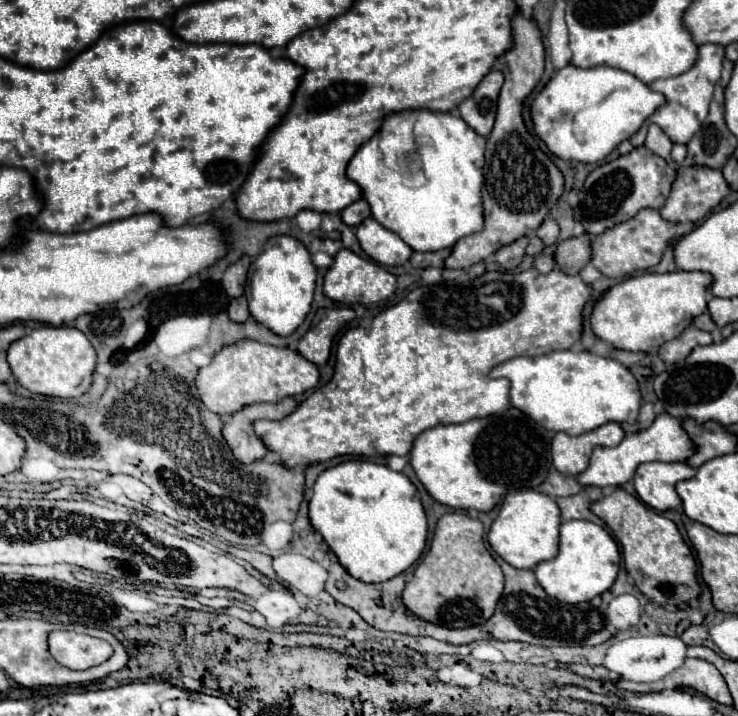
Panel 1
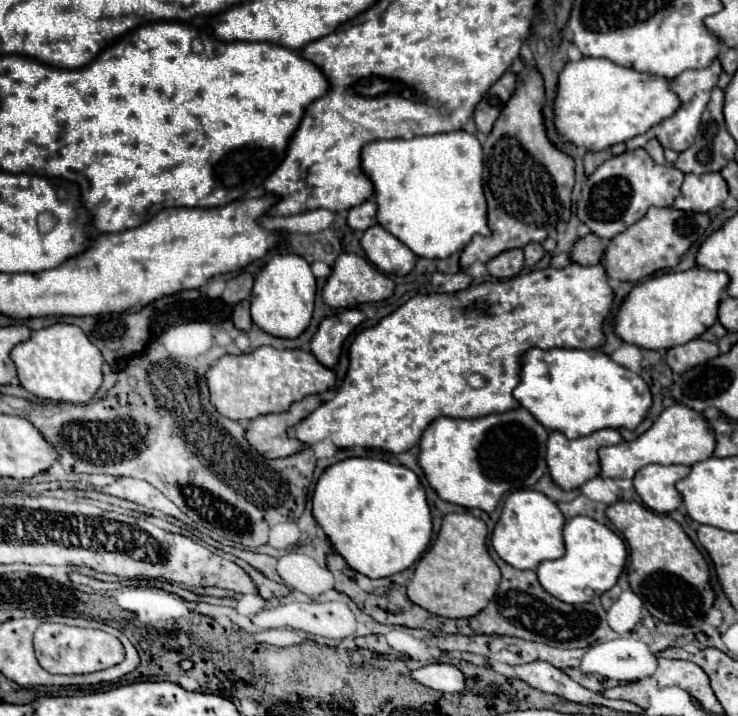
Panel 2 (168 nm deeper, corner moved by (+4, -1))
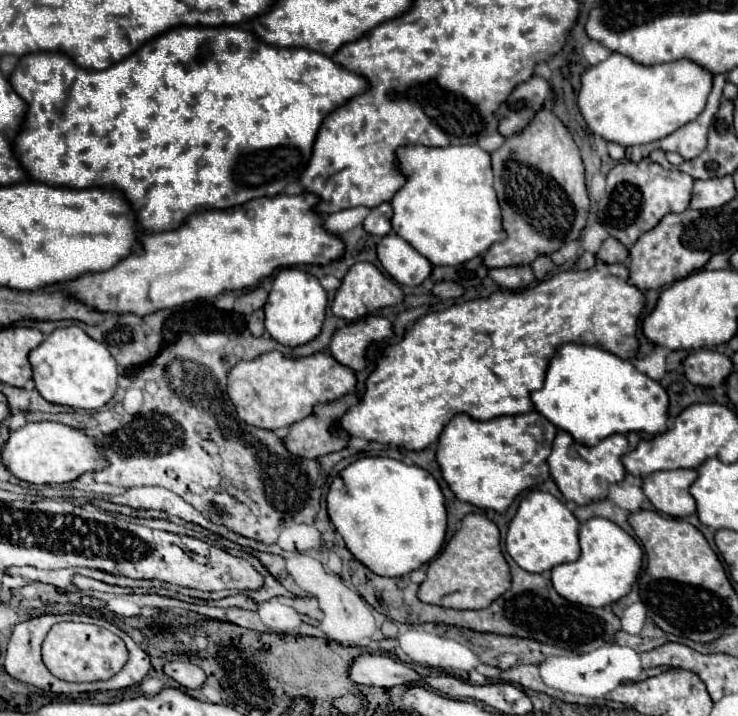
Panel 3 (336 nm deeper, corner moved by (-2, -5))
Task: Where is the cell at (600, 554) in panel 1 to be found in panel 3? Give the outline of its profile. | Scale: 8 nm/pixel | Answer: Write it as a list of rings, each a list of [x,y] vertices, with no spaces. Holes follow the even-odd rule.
[[[590,518],[580,526],[580,548],[582,554],[576,562],[558,564],[552,568],[552,584],[562,598],[582,606],[602,608],[614,604],[632,590],[632,584],[636,582],[642,568],[644,552],[626,530],[622,530],[612,520]]]

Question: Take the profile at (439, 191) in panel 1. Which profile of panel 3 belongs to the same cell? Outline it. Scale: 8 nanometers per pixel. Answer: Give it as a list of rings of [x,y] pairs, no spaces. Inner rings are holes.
[[[406,146],[396,156],[408,180],[392,198],[392,228],[434,266],[464,264],[506,238],[494,192],[490,154],[480,146]]]

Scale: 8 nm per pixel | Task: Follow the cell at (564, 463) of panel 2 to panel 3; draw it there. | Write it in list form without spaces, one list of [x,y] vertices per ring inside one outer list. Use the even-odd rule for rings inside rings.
[[[558,430],[554,446],[552,446],[552,454],[548,456],[548,464],[550,464],[552,478],[554,478],[556,486],[560,488],[562,496],[566,500],[576,502],[578,506],[586,506],[590,502],[604,500],[608,496],[608,486],[624,480],[626,470],[622,464],[622,456],[626,452],[628,452],[628,440],[622,434],[614,434],[606,440],[602,440],[598,446],[586,448],[586,446],[578,444],[568,432]]]

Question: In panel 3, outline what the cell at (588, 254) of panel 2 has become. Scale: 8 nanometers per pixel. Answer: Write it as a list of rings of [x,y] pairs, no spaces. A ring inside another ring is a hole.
[[[608,238],[608,240],[602,244],[602,248],[598,250],[596,258],[602,260],[602,262],[606,262],[606,264],[616,264],[616,262],[626,264],[626,262],[628,262],[628,248],[626,248],[620,240]]]

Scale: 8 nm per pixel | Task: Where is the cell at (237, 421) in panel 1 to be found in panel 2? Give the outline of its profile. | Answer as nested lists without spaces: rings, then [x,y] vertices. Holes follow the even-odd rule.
[[[306,396],[304,400],[294,402],[286,412],[258,416],[248,422],[244,438],[264,458],[284,458],[296,454],[302,444],[298,440],[288,438],[286,428],[304,420],[316,406],[320,406],[320,400],[316,396]]]

